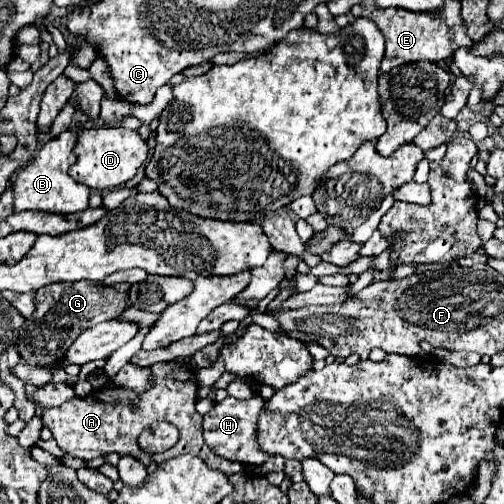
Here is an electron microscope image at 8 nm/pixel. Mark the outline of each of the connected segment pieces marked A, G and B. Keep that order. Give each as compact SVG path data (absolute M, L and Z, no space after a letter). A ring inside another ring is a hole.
M156 363L154 365L154 373L156 373L156 381L152 385L152 389L148 389L142 395L136 395L132 391L124 391L124 389L112 389L112 387L102 387L92 391L88 397L80 399L74 397L54 409L44 409L42 413L42 421L44 425L52 431L58 447L64 453L70 453L78 459L84 461L92 461L100 455L106 453L120 453L120 455L134 455L136 459L140 459L144 465L150 465L152 459L162 463L166 459L172 459L176 455L184 455L184 453L192 453L198 455L200 459L204 459L204 463L210 469L218 469L226 475L232 475L236 471L242 471L240 463L234 461L226 461L224 457L218 457L204 441L202 437L202 415L196 413L194 405L196 405L196 393L198 393L198 381L196 381L196 373L192 369L186 367L176 367L176 365L166 365L166 363ZM158 421L168 421L172 425L178 427L180 431L180 439L178 443L158 455L146 453L140 449L138 445L138 437L140 433L150 427L152 423Z
M76 281L66 285L46 285L36 291L36 315L24 323L20 329L18 339L18 353L28 365L54 365L58 363L66 349L72 345L72 341L88 327L110 321L118 313L130 307L128 301L130 283L116 283L104 285L104 283L90 283L90 281Z
M64 131L58 137L50 139L40 153L22 167L16 175L14 185L14 211L26 211L26 209L36 209L36 211L48 211L48 213L78 213L82 209L88 209L88 199L90 199L90 189L86 185L74 181L68 175L70 165L76 161L76 155L72 153L76 145L76 133Z

